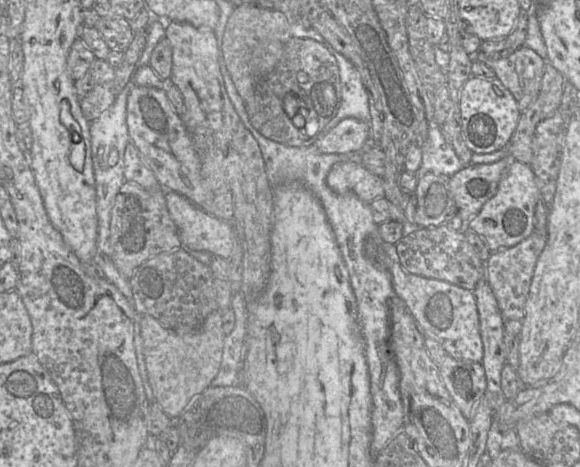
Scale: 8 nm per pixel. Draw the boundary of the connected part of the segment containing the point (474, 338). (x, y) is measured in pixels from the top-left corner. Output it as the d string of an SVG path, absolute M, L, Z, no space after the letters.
M368 240L365 252L384 261L392 277L396 296L404 302L423 335L435 337L446 353L457 360L481 363L484 354L476 297L471 290L449 282L427 278L405 271L399 261L393 261L378 251L376 241Z

